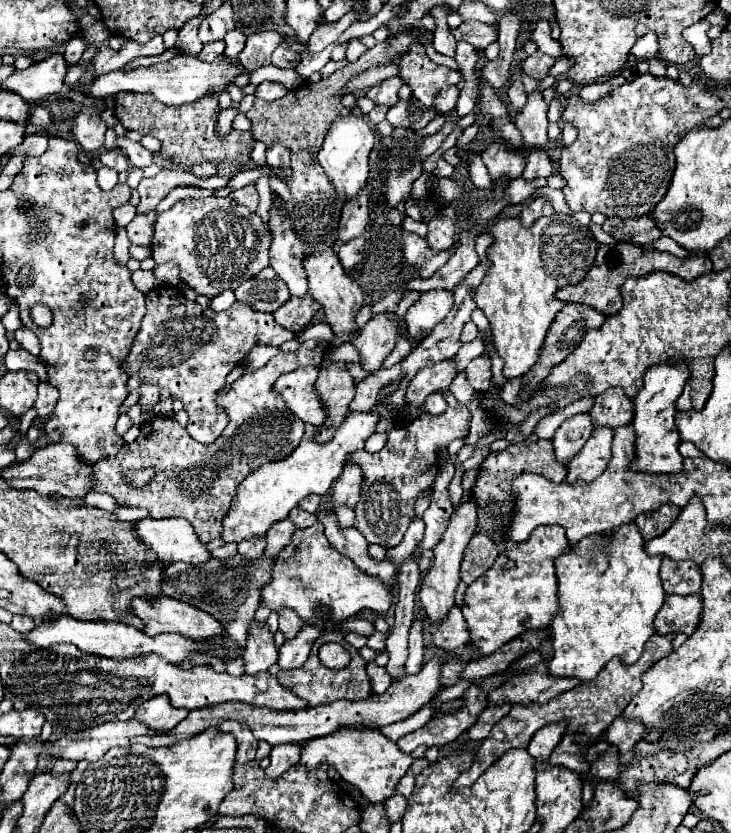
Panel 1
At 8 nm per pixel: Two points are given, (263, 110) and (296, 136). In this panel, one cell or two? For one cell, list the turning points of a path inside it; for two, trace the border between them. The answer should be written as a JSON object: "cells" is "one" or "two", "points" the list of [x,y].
{"cells":"one","points":[[281,123]]}

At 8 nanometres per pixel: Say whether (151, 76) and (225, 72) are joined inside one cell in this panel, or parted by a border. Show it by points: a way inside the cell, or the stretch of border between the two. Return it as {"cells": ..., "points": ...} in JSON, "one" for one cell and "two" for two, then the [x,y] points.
{"cells":"one","points":[[188,73]]}

